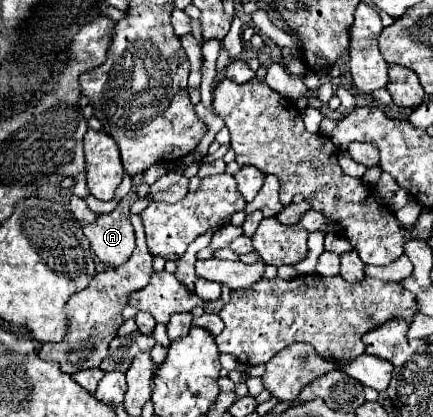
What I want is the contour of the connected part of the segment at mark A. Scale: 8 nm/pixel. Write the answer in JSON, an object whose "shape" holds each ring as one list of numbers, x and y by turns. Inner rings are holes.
{"shape":[[135,186,111,214,101,214,95,224,85,224,83,232,91,242,95,256,105,266,121,266,135,250,135,232,129,222,131,204,149,194,149,186]]}

